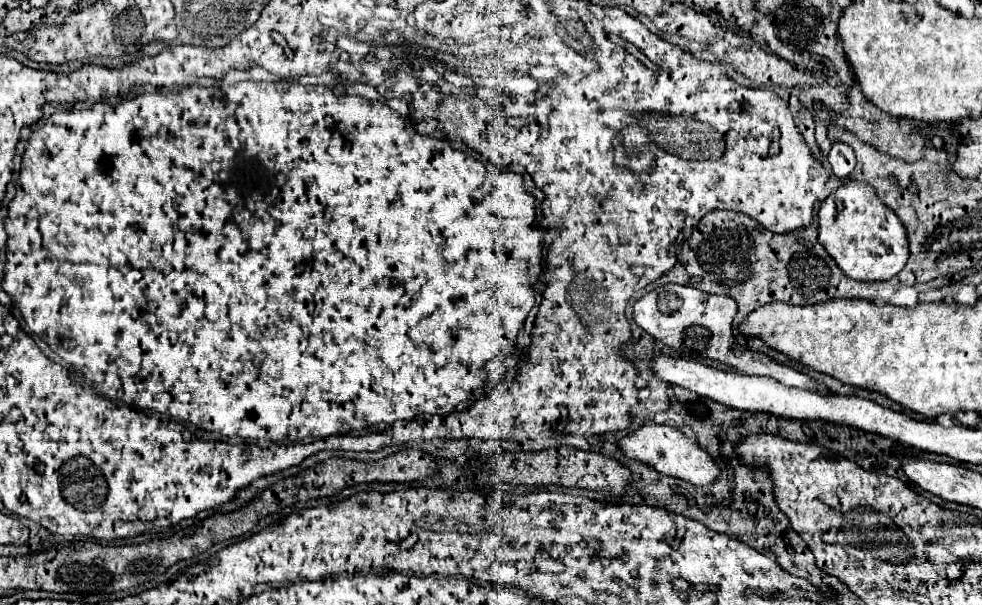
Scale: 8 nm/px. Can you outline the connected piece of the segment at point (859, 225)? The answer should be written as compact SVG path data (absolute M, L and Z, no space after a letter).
M847 180L827 196L819 210L819 242L853 280L877 282L899 274L909 258L909 238L897 214L867 182Z

